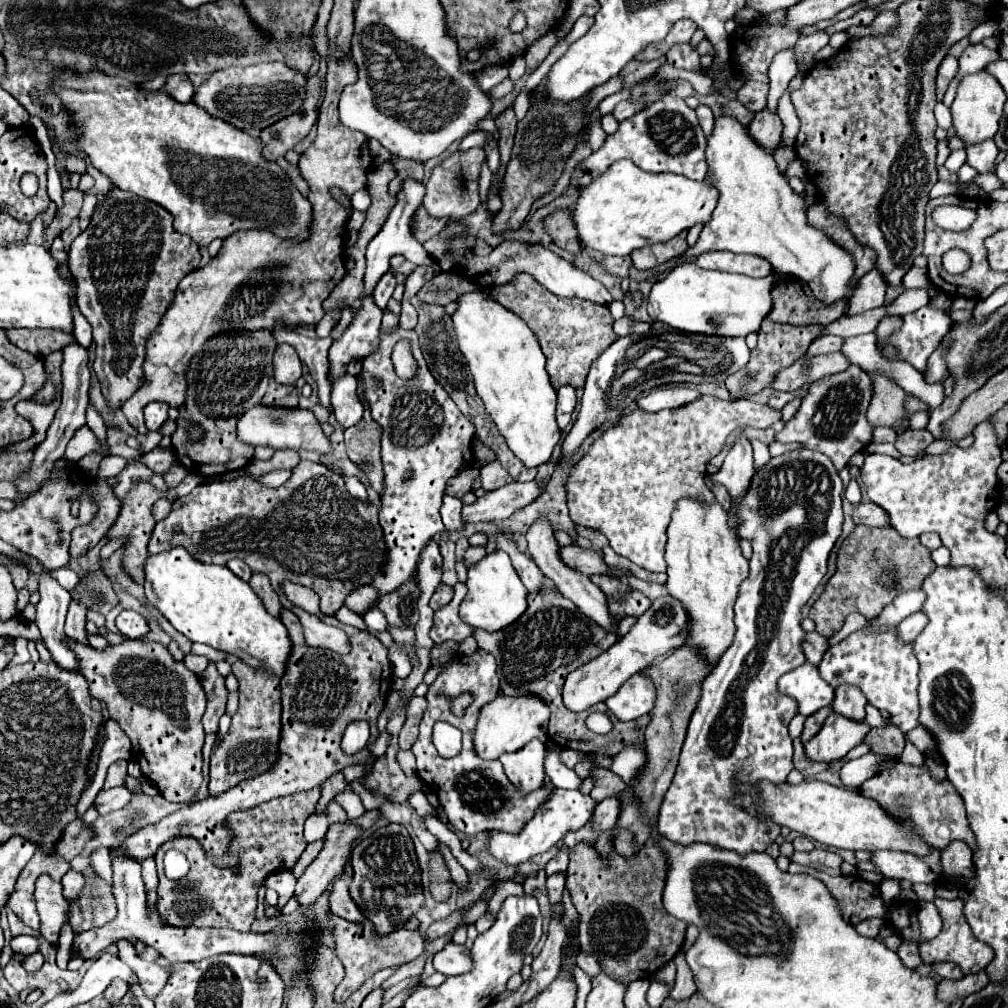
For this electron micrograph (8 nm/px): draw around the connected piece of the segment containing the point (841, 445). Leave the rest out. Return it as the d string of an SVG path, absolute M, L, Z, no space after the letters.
M851 365L843 373L829 375L817 383L811 385L807 397L803 399L799 411L791 421L785 423L783 431L775 435L775 441L779 443L803 443L805 449L821 451L827 455L837 469L843 469L847 459L863 451L871 443L871 431L873 427L865 419L865 411L871 399L871 379L869 375L857 367Z

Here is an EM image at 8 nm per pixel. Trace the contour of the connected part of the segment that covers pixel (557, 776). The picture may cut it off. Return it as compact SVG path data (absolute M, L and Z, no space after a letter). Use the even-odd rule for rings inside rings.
M547 741L547 753L545 753L545 773L549 777L549 781L555 787L561 789L579 789L581 779L575 775L573 769L565 767L565 763L559 757L559 749L555 749L557 745Z

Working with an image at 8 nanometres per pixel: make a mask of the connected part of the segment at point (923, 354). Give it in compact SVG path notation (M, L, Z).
M921 307L903 317L903 327L893 335L893 345L899 347L901 359L917 371L925 369L927 357L937 349L941 337L951 329L951 319L945 311Z

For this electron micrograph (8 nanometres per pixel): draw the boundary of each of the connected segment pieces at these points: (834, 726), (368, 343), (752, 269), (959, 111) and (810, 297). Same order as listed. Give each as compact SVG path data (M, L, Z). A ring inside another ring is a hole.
M831 713L825 719L821 731L813 739L809 739L809 743L803 743L805 755L807 759L819 761L819 763L841 759L865 739L869 729L871 727L865 723L849 721L847 717Z
M365 297L361 309L353 315L353 321L343 331L343 335L333 341L329 349L331 363L331 379L345 373L351 359L359 355L369 355L377 349L379 343L379 327L381 327L383 311L375 305L373 297Z
M709 251L695 257L695 263L703 269L717 269L729 273L743 273L749 277L765 277L773 271L769 261L753 255L737 255L731 251Z
M973 73L961 79L957 87L955 101L951 105L951 117L953 117L953 127L955 127L955 137L959 137L965 147L981 143L985 139L991 139L997 131L997 121L1003 113L1003 103L1007 95L1003 93L1001 85L987 73Z
M787 277L773 285L773 309L769 311L771 321L791 323L791 325L811 325L821 323L829 325L845 313L845 299L825 305L819 301L813 291L797 277Z

